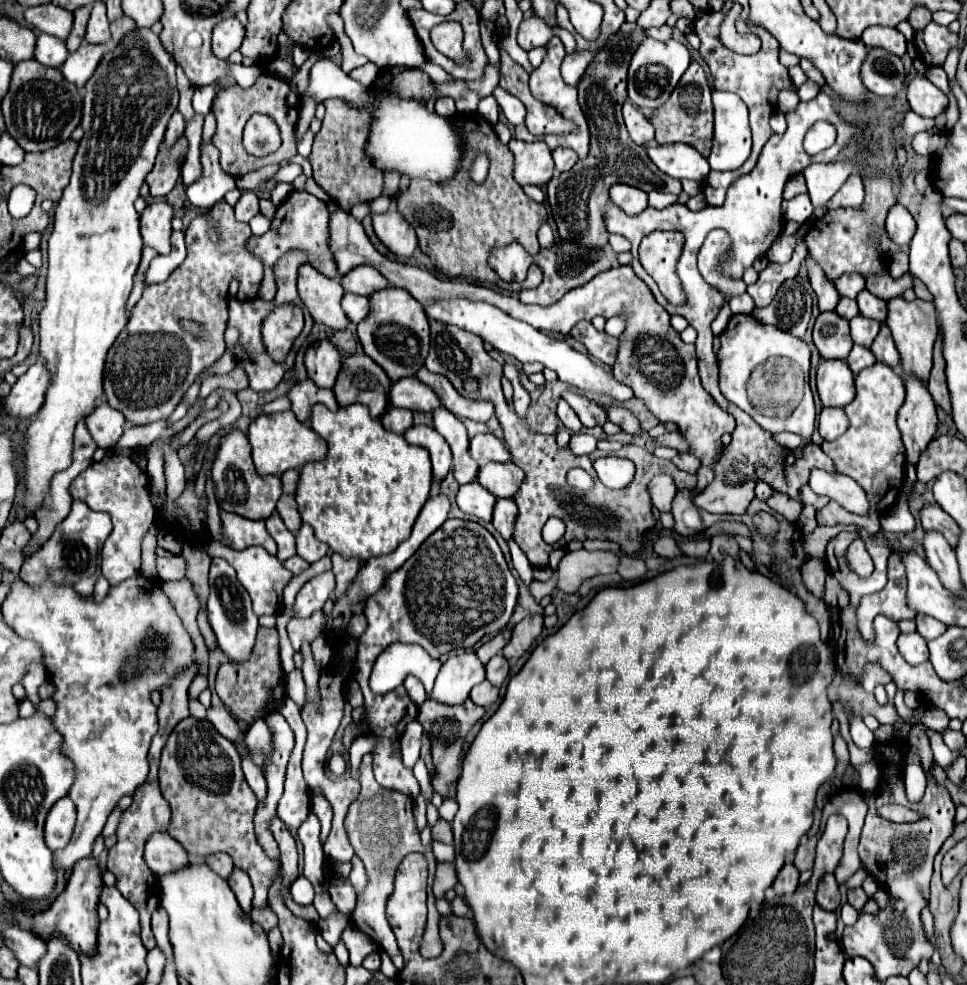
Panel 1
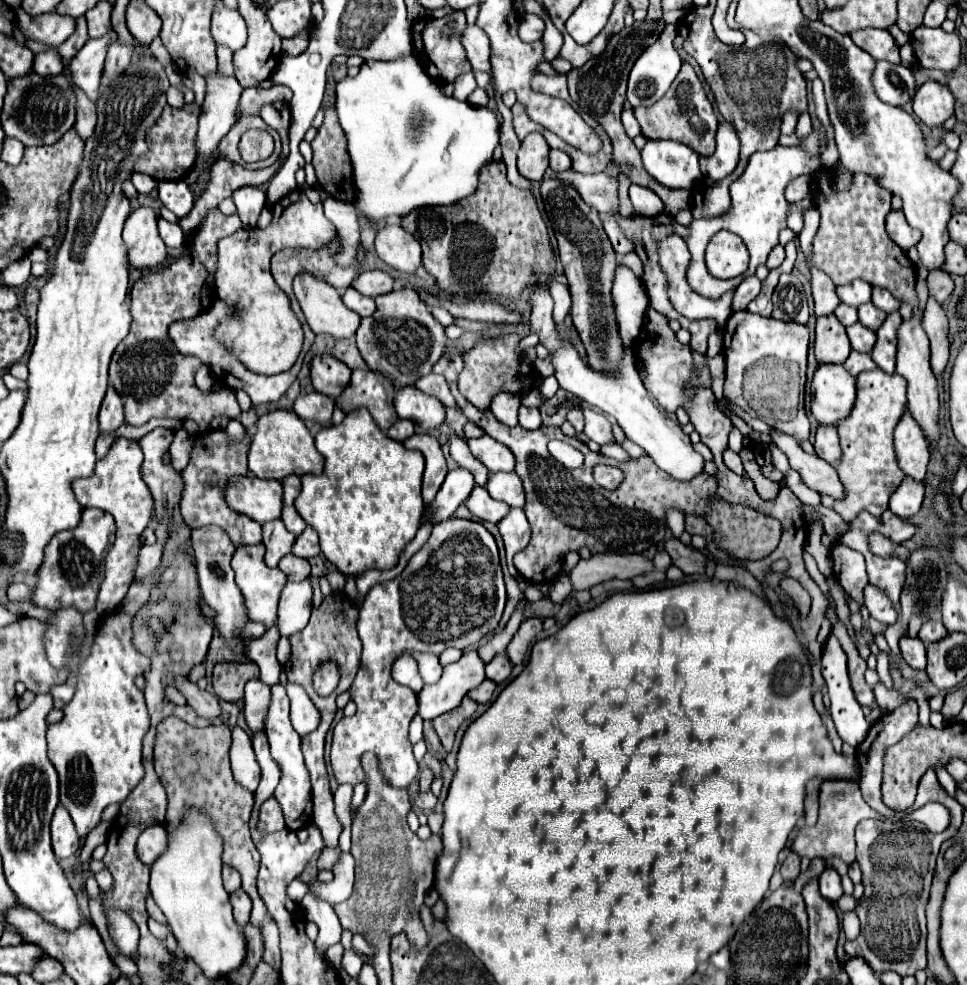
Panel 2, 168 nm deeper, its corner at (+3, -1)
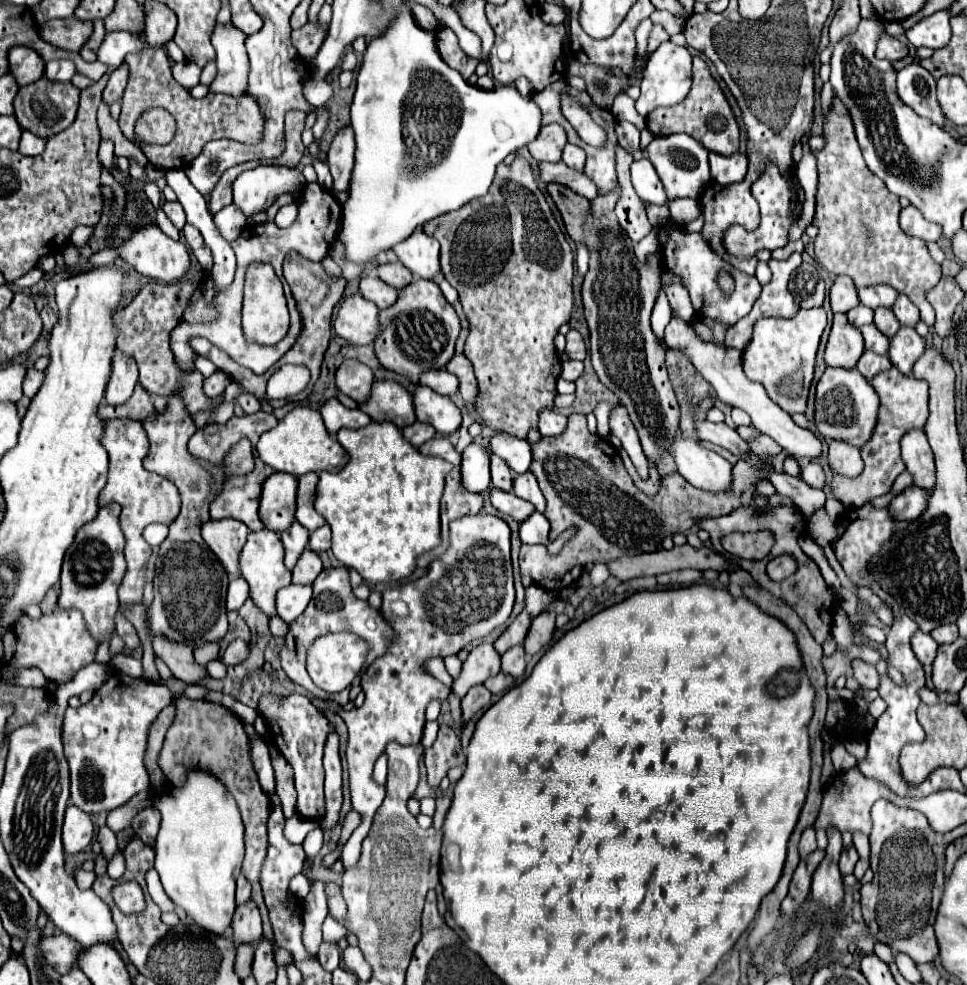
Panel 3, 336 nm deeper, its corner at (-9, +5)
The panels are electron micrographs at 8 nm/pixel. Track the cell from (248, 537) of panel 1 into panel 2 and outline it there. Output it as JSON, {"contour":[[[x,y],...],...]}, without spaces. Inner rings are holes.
{"contour":[[[208,430],[208,432],[200,432],[196,438],[196,446],[192,450],[190,456],[190,464],[182,470],[182,480],[184,480],[184,490],[182,490],[182,500],[180,500],[180,508],[182,508],[182,518],[184,522],[194,530],[200,526],[210,526],[216,524],[220,526],[232,540],[232,544],[238,546],[248,546],[248,544],[260,544],[262,542],[262,526],[254,520],[250,520],[244,514],[236,514],[232,512],[222,494],[218,490],[224,488],[228,476],[236,476],[236,474],[246,474],[246,452],[250,446],[250,436],[246,434],[244,442],[238,444],[228,444],[226,436],[222,430]]]}

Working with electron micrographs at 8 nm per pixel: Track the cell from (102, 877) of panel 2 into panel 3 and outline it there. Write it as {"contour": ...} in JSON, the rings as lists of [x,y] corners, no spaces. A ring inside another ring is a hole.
{"contour":[[[102,826],[102,828],[98,830],[98,836],[96,836],[96,840],[100,842],[100,846],[102,846],[102,852],[104,852],[106,860],[110,860],[110,856],[112,856],[114,852],[118,852],[116,834],[114,834],[114,832],[112,832],[108,826]]]}

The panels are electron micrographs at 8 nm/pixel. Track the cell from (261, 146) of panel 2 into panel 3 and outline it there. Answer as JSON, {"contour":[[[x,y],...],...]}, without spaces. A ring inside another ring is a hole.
{"contour":[[[146,46],[140,52],[128,54],[124,64],[128,66],[128,72],[130,72],[128,74],[128,86],[126,86],[126,92],[122,97],[122,114],[120,114],[120,122],[118,122],[124,136],[132,142],[138,142],[136,134],[134,134],[134,122],[144,110],[148,110],[152,106],[164,106],[168,112],[174,114],[174,118],[178,122],[176,138],[170,144],[166,144],[166,146],[142,146],[142,152],[150,164],[162,166],[164,170],[170,170],[170,168],[186,170],[192,164],[192,160],[200,154],[202,146],[208,140],[234,138],[234,140],[248,142],[248,144],[260,142],[260,132],[264,128],[262,126],[264,120],[260,118],[256,100],[252,96],[232,98],[226,94],[206,94],[200,100],[192,98],[186,88],[182,88],[174,82],[172,72],[170,72],[170,58],[168,58],[164,48]]]}

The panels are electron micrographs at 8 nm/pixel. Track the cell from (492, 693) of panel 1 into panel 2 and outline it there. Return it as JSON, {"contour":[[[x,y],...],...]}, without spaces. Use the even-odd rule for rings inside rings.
{"contour":[[[484,680],[478,688],[474,688],[472,692],[468,692],[468,698],[472,698],[478,704],[486,704],[492,700],[492,694],[496,690],[496,684],[492,680]]]}

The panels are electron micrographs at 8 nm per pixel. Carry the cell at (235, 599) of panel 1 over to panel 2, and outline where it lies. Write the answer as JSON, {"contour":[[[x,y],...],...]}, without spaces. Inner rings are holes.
{"contour":[[[204,526],[198,530],[192,530],[192,536],[202,536],[194,540],[194,556],[196,556],[196,568],[198,568],[198,582],[202,590],[204,602],[216,612],[214,614],[214,626],[218,632],[224,636],[224,640],[232,638],[242,638],[244,626],[250,622],[248,620],[248,610],[244,604],[244,596],[240,588],[234,582],[234,572],[230,568],[230,560],[234,554],[234,546],[228,538],[214,538],[214,536],[228,536],[222,528],[218,526]]]}

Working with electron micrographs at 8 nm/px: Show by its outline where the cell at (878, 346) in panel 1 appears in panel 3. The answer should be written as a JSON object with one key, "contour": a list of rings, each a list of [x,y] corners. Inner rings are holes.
{"contour":[[[902,326],[898,334],[890,340],[888,358],[902,374],[910,374],[914,362],[924,354],[924,346],[924,338],[918,336],[916,330]]]}

